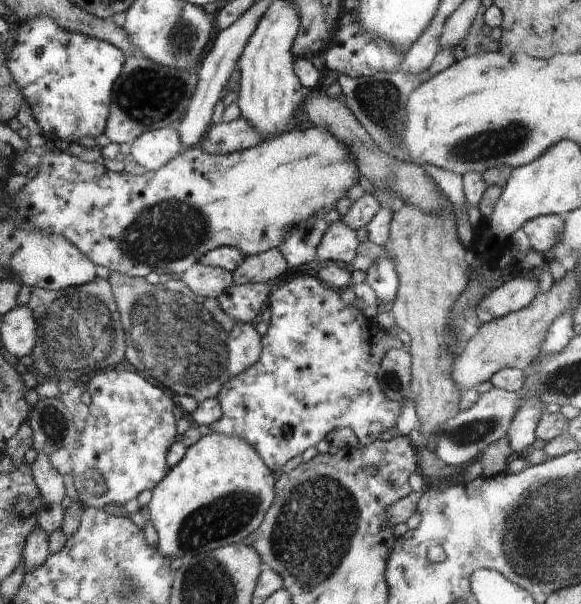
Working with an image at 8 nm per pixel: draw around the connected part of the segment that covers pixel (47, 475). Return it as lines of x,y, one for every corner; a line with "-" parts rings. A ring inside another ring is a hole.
38,454
37,459
31,465
31,471
44,501
51,506
61,505
62,500
67,496
67,486
63,480
64,476
55,471
48,456

